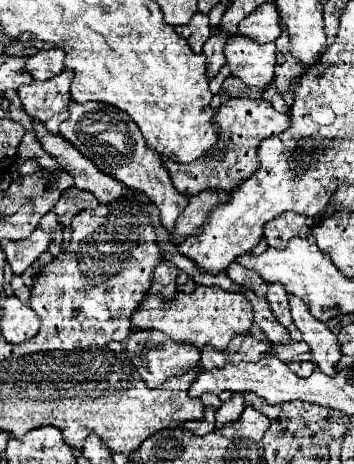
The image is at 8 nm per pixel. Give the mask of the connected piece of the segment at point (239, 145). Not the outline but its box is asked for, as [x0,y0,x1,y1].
[162,98,290,196]

